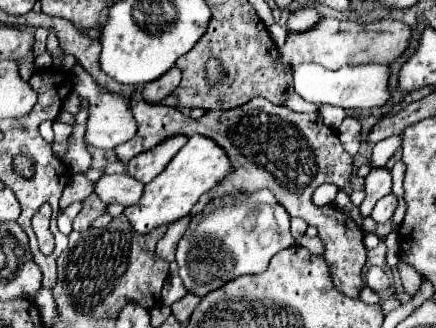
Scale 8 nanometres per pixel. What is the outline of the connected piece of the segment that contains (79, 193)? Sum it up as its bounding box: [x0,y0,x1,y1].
[59,175,93,211]

